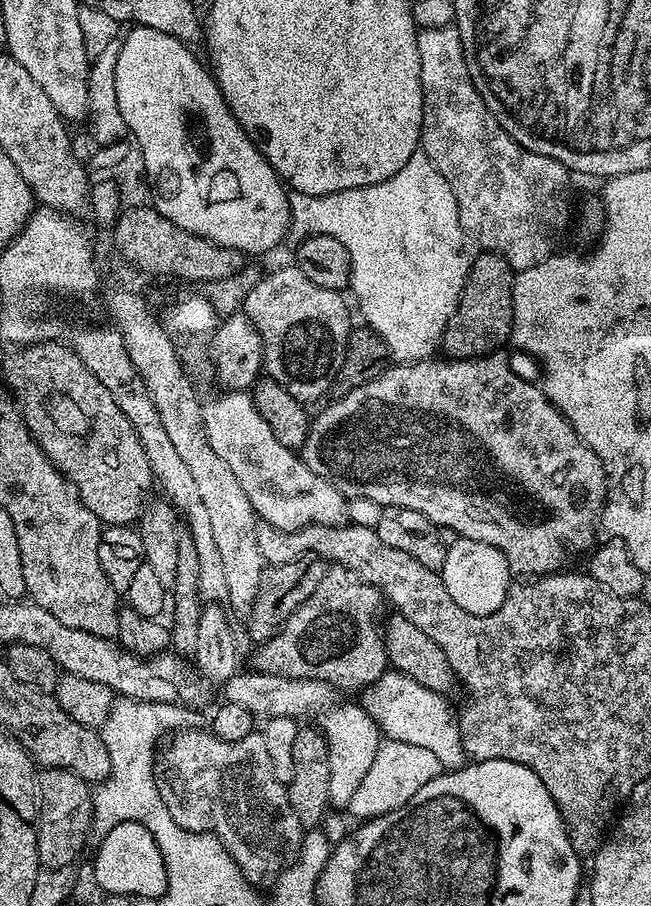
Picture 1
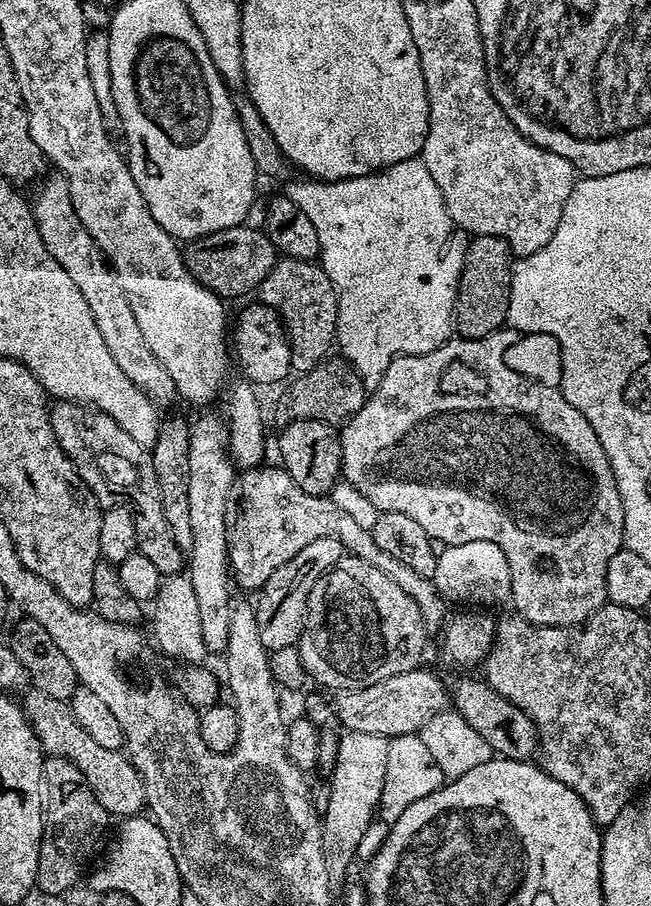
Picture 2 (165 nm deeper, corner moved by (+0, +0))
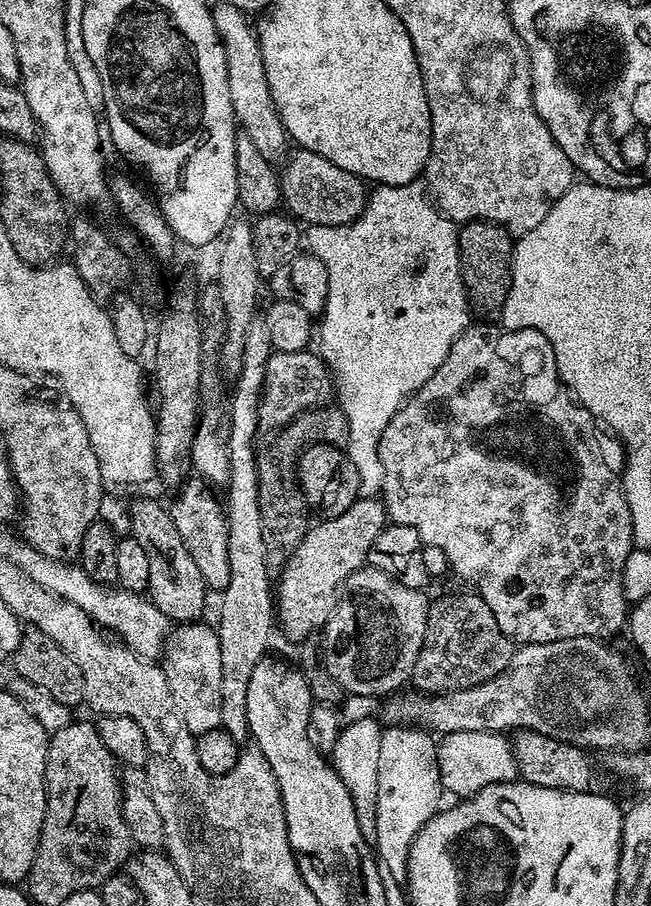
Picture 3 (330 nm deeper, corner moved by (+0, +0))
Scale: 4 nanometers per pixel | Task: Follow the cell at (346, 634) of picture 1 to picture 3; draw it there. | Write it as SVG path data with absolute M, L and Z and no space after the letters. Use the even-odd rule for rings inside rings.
M371 566L359 568L359 570L350 574L350 578L344 583L344 587L336 601L336 608L330 614L328 623L322 629L322 637L324 636L324 648L322 647L323 666L344 687L345 693L352 695L353 692L356 696L380 696L379 698L384 698L389 694L395 693L397 690L403 689L409 683L412 671L414 670L414 662L418 658L426 638L426 622L428 621L428 605L430 600L429 597L426 598L424 595L425 593L421 589L402 586L402 582L390 578L390 574L386 574L382 570Z

